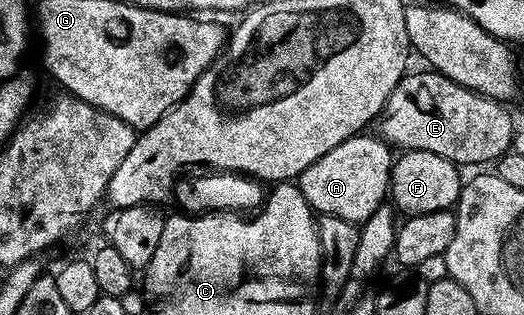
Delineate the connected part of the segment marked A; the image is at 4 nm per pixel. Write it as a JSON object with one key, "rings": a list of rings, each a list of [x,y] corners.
{"rings":[[[353,135],[322,155],[298,178],[306,203],[317,214],[363,223],[390,193],[394,153],[379,136]]]}

